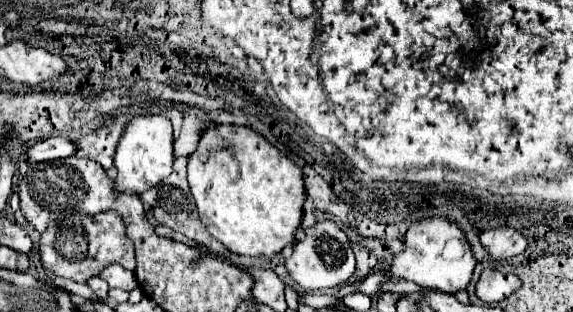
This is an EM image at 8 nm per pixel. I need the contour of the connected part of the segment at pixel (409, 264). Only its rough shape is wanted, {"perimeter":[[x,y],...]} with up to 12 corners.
{"perimeter":[[457,222],[409,224],[391,274],[453,294],[477,260]]}

